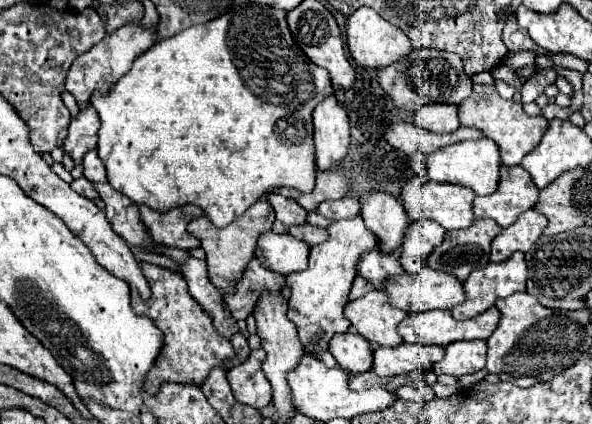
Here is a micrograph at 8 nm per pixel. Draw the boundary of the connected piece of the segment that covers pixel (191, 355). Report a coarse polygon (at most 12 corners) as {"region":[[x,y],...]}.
{"region":[[147,262],[137,314],[165,336],[145,380],[201,386],[235,356],[179,272]]}

